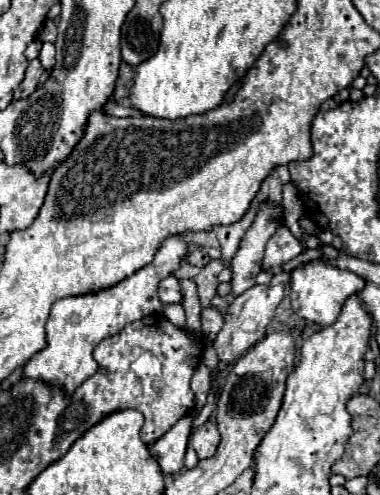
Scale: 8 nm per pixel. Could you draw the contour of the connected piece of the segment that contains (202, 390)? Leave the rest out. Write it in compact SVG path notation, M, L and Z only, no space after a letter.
M200 362L194 372L194 378L192 378L192 390L196 394L194 410L200 410L206 404L210 388L212 388L212 370L204 362Z

